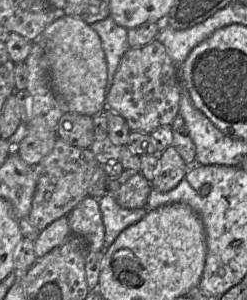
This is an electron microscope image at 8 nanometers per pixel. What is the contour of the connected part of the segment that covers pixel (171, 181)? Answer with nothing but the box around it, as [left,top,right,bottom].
[151,145,188,192]

